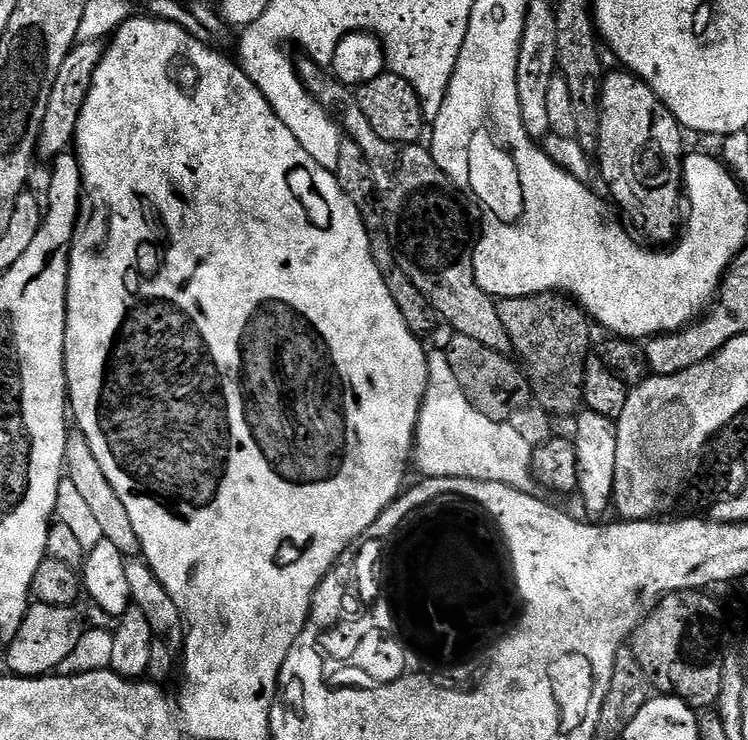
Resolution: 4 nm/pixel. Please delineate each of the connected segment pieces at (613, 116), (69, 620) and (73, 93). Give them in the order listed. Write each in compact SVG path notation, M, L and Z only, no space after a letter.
M627 70L609 71L604 77L604 88L600 91L600 133L598 145L598 176L612 188L612 196L624 211L623 219L637 228L635 231L649 245L668 246L677 239L678 225L682 220L683 159L686 155L680 123L670 114L668 107L660 101L658 94Z
M33 603L24 616L22 626L11 637L7 671L17 676L33 678L55 673L60 664L66 662L70 650L74 650L74 646L78 646L80 641L82 625L76 617L76 611L75 607L63 608Z
M90 41L85 44L77 43L76 47L70 50L70 54L66 54L66 62L62 62L58 78L54 78L54 90L50 90L46 118L42 118L40 137L36 143L36 151L41 161L51 162L73 147L78 130L78 118L82 114L86 94L90 94L94 70L98 70L98 62L104 57L104 49L103 43Z

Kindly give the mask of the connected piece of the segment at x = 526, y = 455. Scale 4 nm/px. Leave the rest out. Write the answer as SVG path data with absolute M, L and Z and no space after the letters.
M433 351L428 357L428 389L424 395L424 405L420 408L420 420L416 423L416 439L414 441L414 468L421 473L421 477L437 476L438 478L466 478L467 480L489 480L490 482L498 482L510 486L514 490L522 490L531 496L537 495L538 485L534 474L532 473L532 449L533 445L527 444L518 433L510 427L507 422L499 420L491 420L486 418L486 414L482 414L478 410L474 410L474 406L470 406L470 402L466 398L466 394L462 394L462 386L458 386L458 382L454 378L454 374L448 365L447 351Z

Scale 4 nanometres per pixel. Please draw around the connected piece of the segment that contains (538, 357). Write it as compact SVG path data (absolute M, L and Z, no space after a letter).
M554 292L504 298L496 309L511 343L520 351L519 359L532 386L532 400L553 418L575 417L584 403L584 368L592 344L593 325L588 313L575 300Z

